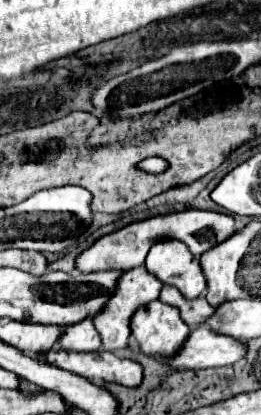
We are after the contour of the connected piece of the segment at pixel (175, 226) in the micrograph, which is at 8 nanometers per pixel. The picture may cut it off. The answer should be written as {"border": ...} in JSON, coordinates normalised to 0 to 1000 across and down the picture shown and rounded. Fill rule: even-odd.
{"border":[[[713,504],[682,513],[644,518],[598,518],[575,528],[513,533],[467,552],[444,552],[375,581],[360,581],[330,605],[314,605],[291,619],[291,648],[314,658],[345,653],[391,653],[391,648],[444,648],[444,653],[490,653],[506,643],[552,639],[552,624],[575,605],[575,595],[613,576],[682,576],[720,590],[728,610],[743,619],[766,619],[782,605],[828,595],[858,576],[874,576],[889,561],[904,561],[889,518],[828,513],[828,508],[774,508],[774,504]]]}

